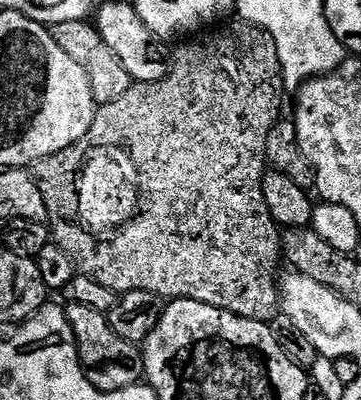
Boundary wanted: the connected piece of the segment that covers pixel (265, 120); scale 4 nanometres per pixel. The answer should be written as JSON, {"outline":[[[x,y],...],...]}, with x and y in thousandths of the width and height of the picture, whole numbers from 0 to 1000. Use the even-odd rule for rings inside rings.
{"outline":[[[654,53],[657,58],[637,55],[632,63],[637,68],[623,68],[615,78],[601,78],[593,88],[568,88],[560,85],[554,93],[560,98],[546,98],[537,108],[512,108],[493,120],[485,118],[476,130],[479,140],[479,165],[468,173],[468,188],[463,193],[452,193],[452,203],[429,203],[429,205],[366,205],[346,233],[341,233],[338,243],[321,245],[319,253],[291,255],[277,260],[258,283],[258,298],[252,308],[252,323],[244,328],[235,340],[241,340],[241,363],[296,363],[296,358],[341,358],[341,363],[352,363],[352,388],[363,388],[366,403],[352,403],[346,393],[335,393],[335,413],[324,413],[319,403],[302,403],[296,393],[274,393],[269,403],[258,403],[252,408],[252,418],[241,423],[241,438],[235,438],[235,488],[230,488],[233,513],[219,513],[219,483],[208,483],[208,508],[202,508],[202,498],[197,493],[183,493],[183,498],[169,498],[175,493],[175,483],[186,483],[188,475],[199,473],[197,443],[202,443],[202,433],[213,428],[213,418],[219,423],[230,423],[235,413],[219,413],[224,408],[224,398],[230,398],[230,378],[235,378],[235,358],[222,348],[216,358],[199,358],[180,373],[163,375],[161,383],[147,383],[141,393],[114,395],[108,403],[83,410],[80,430],[89,448],[100,458],[100,470],[108,473],[108,483],[114,493],[130,493],[122,503],[125,513],[125,538],[130,540],[133,565],[141,570],[141,598],[150,610],[161,618],[169,618],[175,633],[197,648],[205,665],[211,668],[211,680],[224,685],[258,703],[271,708],[271,713],[285,713],[321,738],[352,735],[368,728],[402,728],[407,733],[424,733],[427,738],[438,738],[440,743],[457,748],[460,753],[476,753],[485,748],[526,748],[529,753],[546,753],[546,718],[568,718],[568,678],[579,678],[579,668],[590,668],[590,678],[612,678],[612,668],[634,668],[634,708],[645,708],[645,718],[657,718],[657,688],[668,688],[668,783],[662,793],[679,795],[681,788],[701,788],[695,803],[717,803],[720,808],[742,808],[748,810],[762,790],[767,790],[770,780],[781,775],[778,770],[778,730],[773,725],[773,685],[767,688],[767,655],[776,660],[784,648],[784,630],[778,625],[778,590],[781,580],[773,575],[767,558],[751,543],[751,523],[740,523],[740,493],[729,493],[729,453],[734,450],[740,435],[740,415],[734,418],[734,385],[745,378],[745,335],[756,328],[756,315],[767,308],[767,295],[778,288],[778,228],[784,228],[781,210],[781,185],[778,185],[778,163],[773,148],[773,133],[765,123],[765,108],[756,100],[756,88],[734,73],[704,63],[690,53]],[[385,425],[385,435],[391,435],[393,460],[388,465],[388,490],[393,495],[391,503],[391,528],[377,533],[374,550],[363,553],[363,563],[357,563],[357,583],[346,583],[346,593],[335,593],[335,598],[321,598],[316,603],[302,603],[307,593],[307,583],[285,583],[296,578],[291,568],[307,568],[307,563],[324,563],[335,548],[346,548],[352,538],[357,538],[357,528],[363,528],[363,518],[374,513],[374,428]],[[180,528],[183,533],[197,528],[208,528],[208,553],[197,553],[197,558],[180,558],[175,548],[169,548],[169,533]]]}

